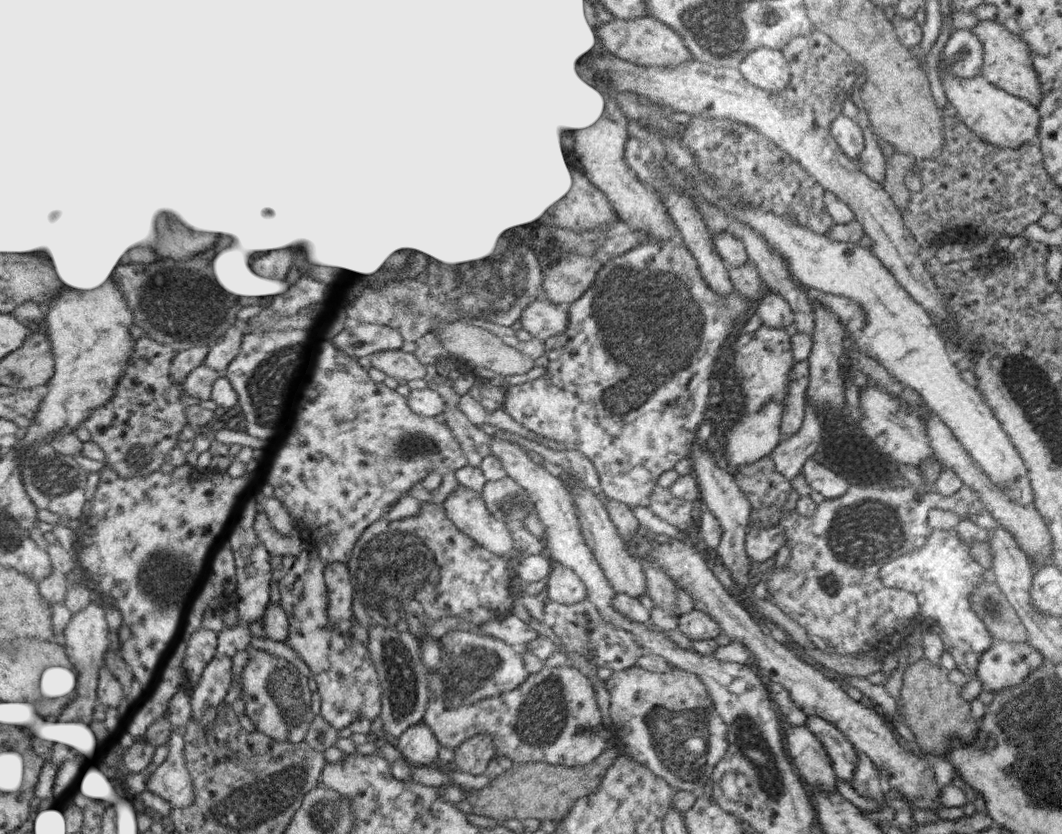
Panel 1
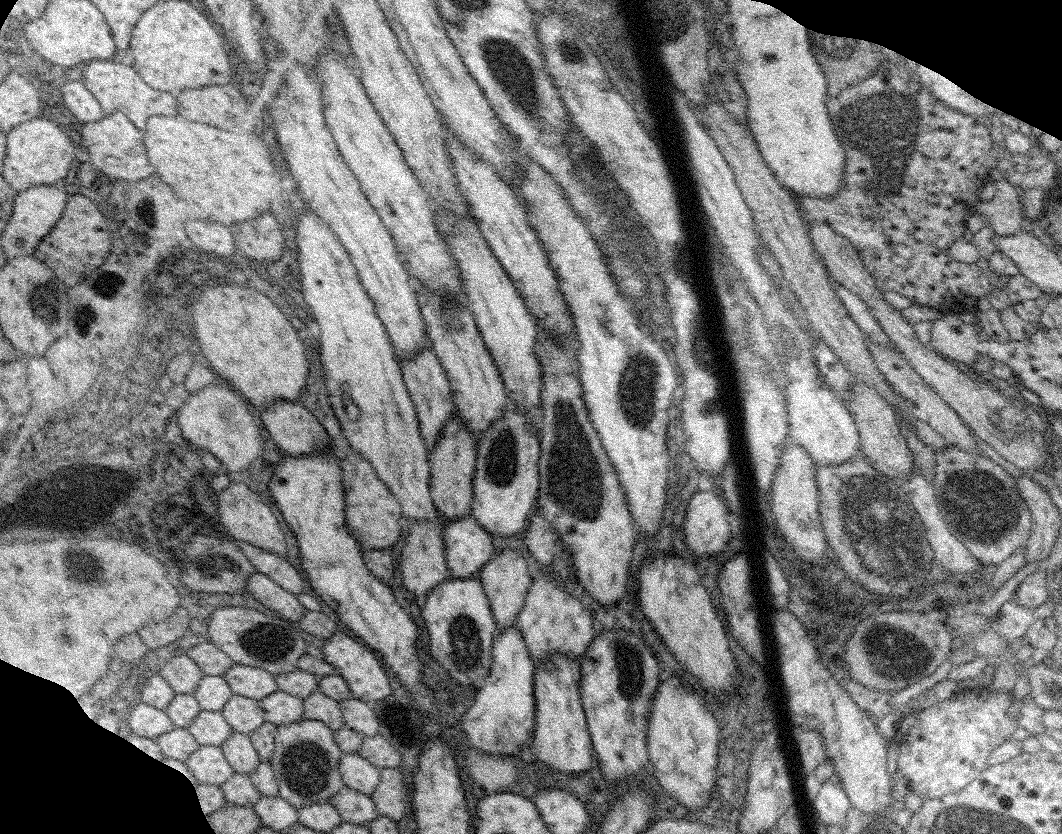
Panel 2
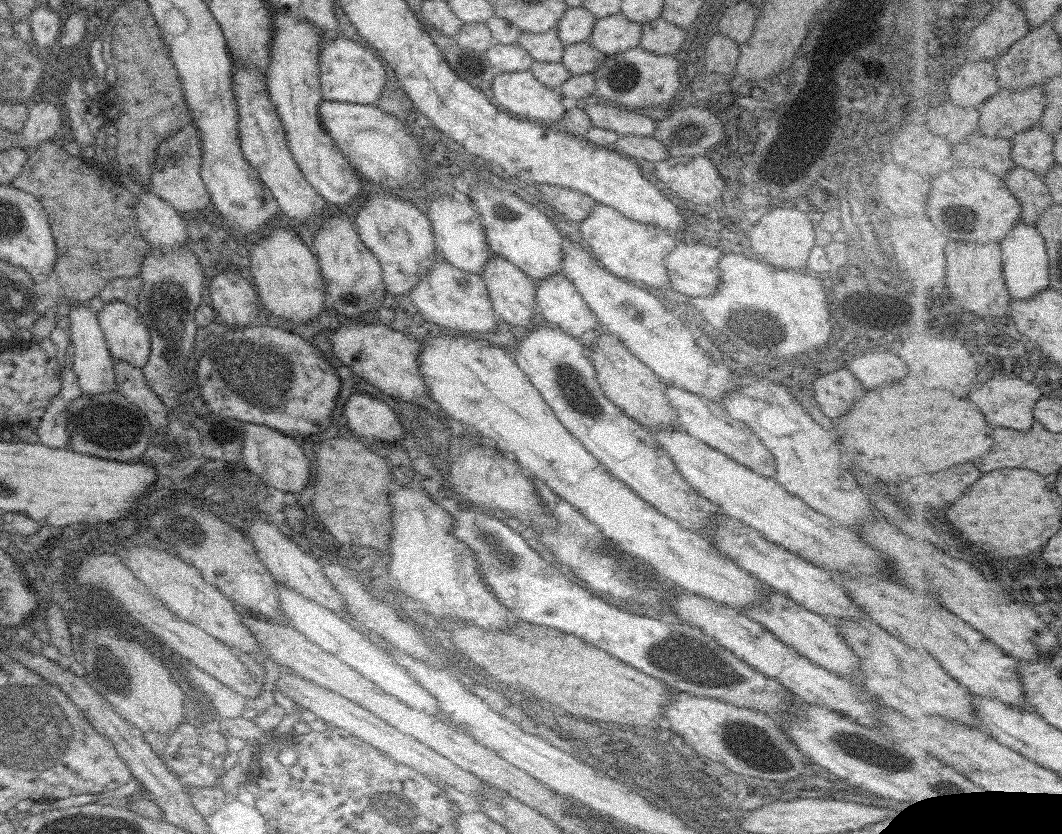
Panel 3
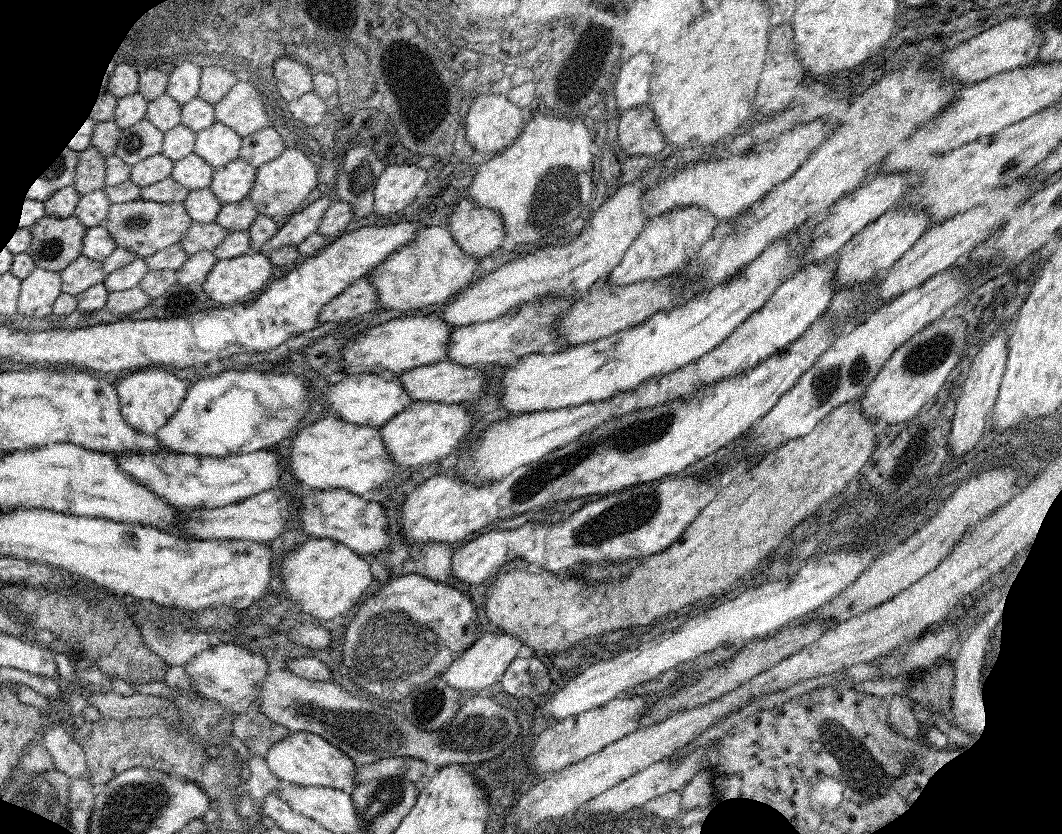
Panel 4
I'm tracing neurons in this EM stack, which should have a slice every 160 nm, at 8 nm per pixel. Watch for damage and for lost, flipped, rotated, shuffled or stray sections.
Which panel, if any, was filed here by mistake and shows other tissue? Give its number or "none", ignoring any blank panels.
1

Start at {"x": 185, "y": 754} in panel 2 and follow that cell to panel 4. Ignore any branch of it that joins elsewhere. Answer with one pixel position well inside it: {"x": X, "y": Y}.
{"x": 165, "y": 112}

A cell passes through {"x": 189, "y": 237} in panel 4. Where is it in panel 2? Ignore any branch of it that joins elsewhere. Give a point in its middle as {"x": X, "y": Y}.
{"x": 320, "y": 706}

